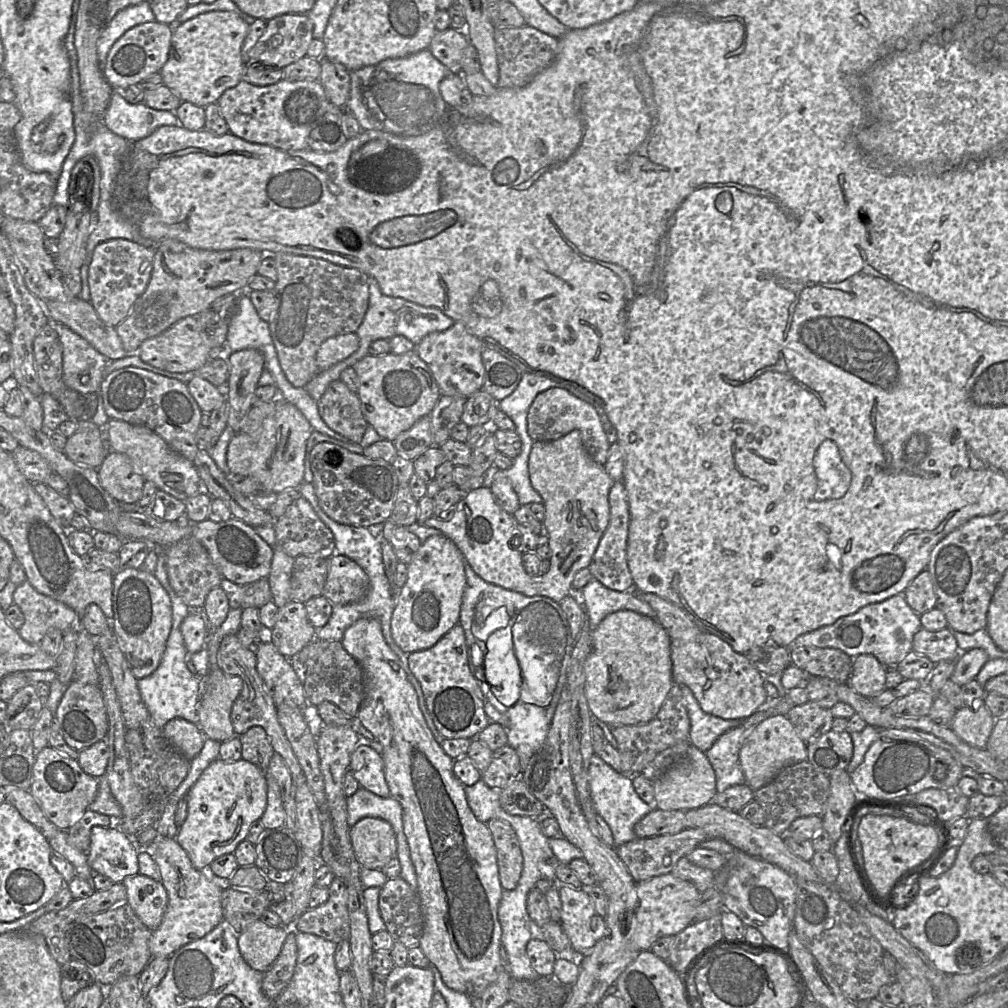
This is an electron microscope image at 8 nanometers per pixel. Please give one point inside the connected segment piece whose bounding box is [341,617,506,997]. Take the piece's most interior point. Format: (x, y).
(453, 853)

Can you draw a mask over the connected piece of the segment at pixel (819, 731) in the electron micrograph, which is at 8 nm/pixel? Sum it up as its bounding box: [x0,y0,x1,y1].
[787,702,834,743]

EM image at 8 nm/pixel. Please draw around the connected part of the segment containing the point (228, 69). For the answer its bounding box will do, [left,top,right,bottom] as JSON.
[160,11,250,107]

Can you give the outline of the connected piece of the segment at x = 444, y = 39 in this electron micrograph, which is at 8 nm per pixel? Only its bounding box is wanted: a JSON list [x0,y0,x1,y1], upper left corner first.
[429,27,469,74]

